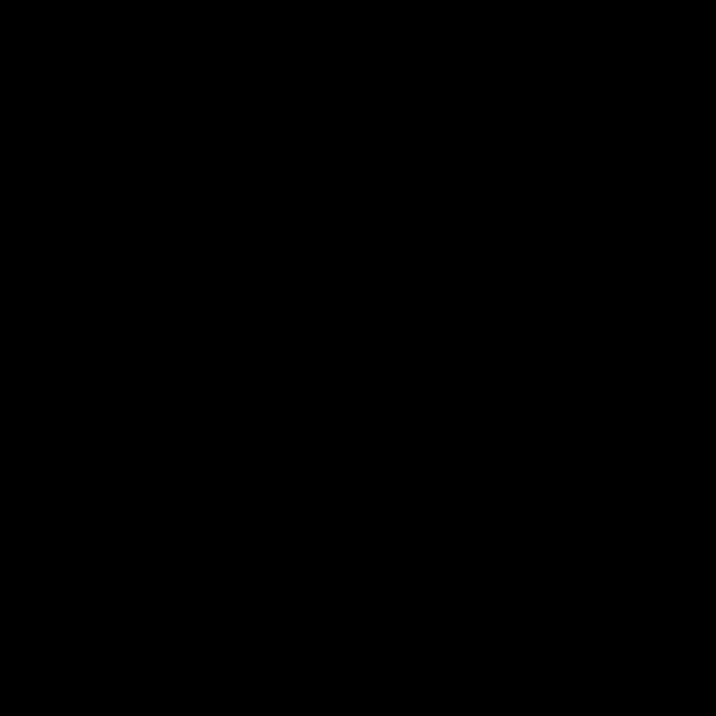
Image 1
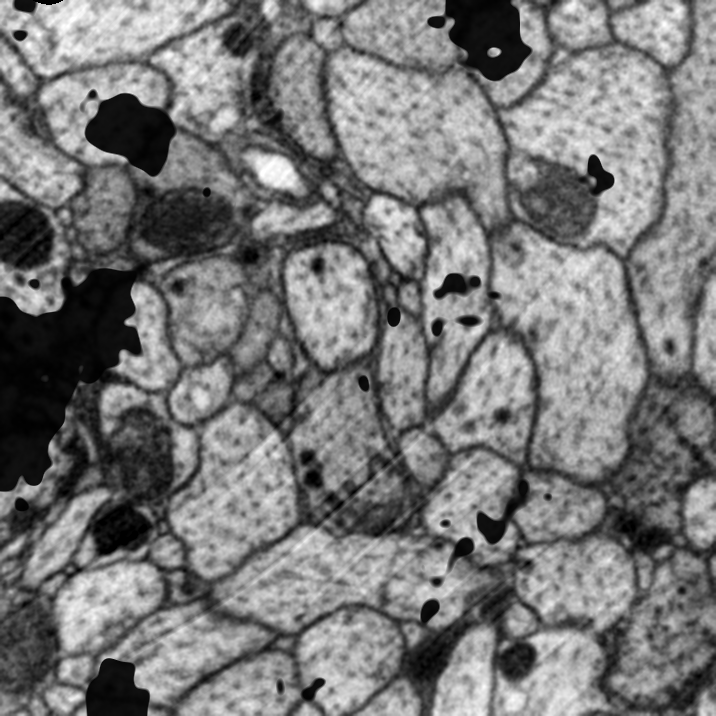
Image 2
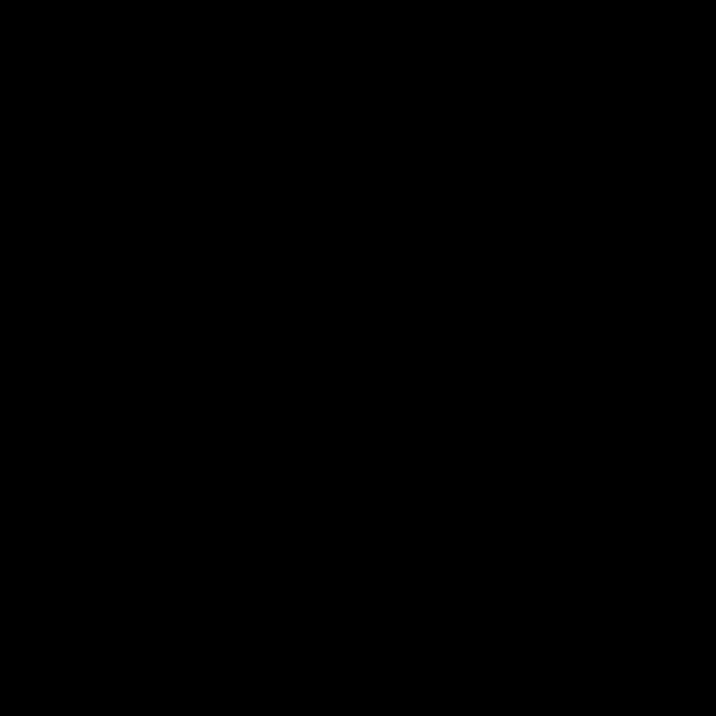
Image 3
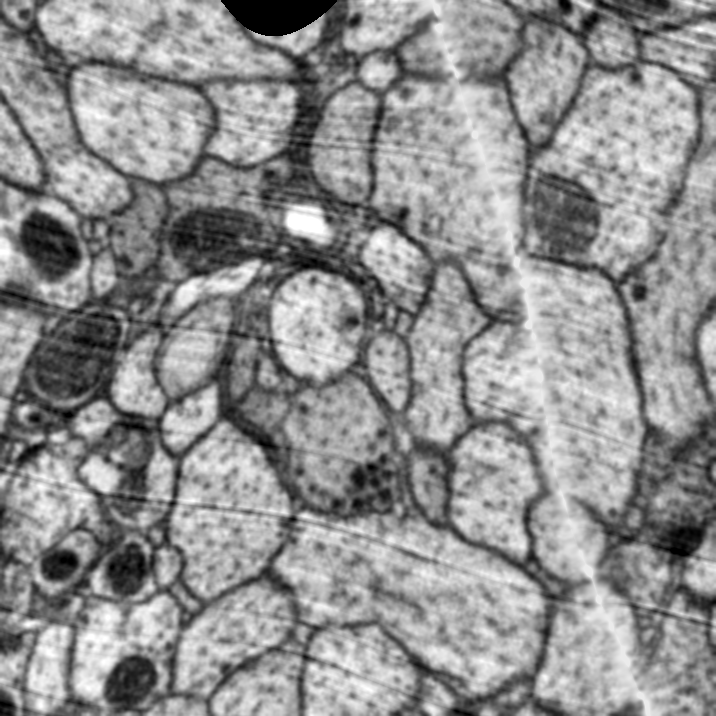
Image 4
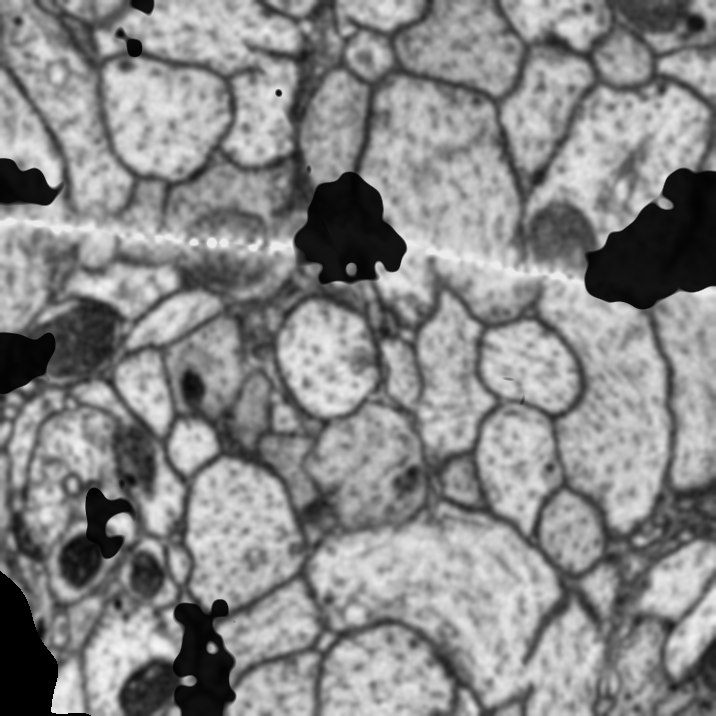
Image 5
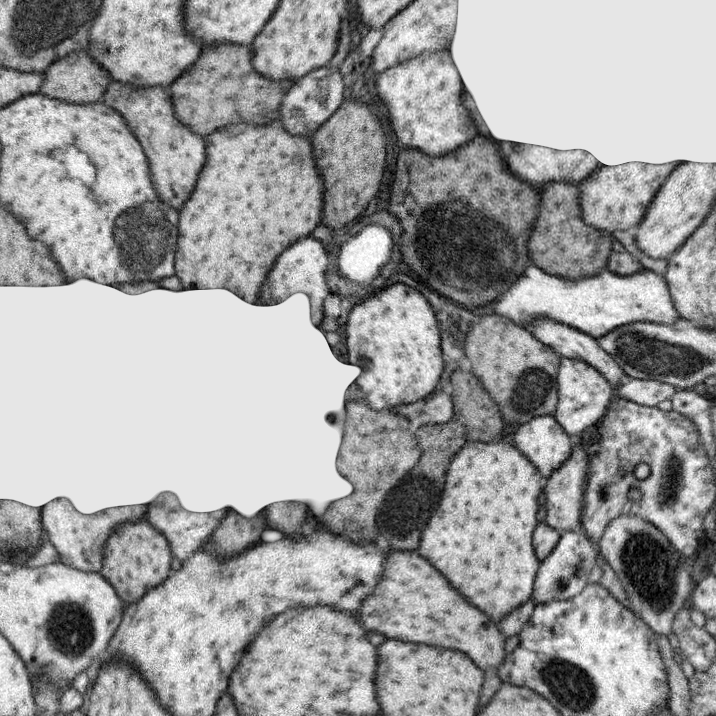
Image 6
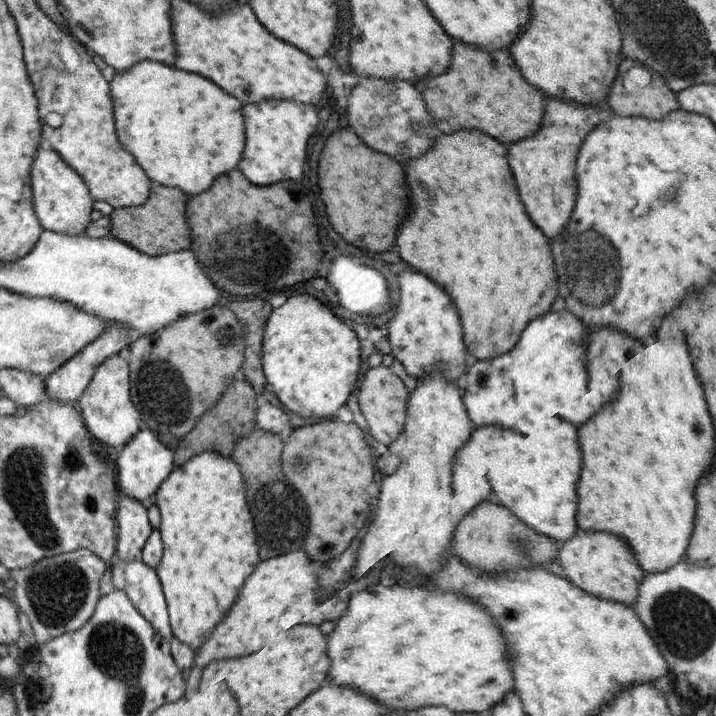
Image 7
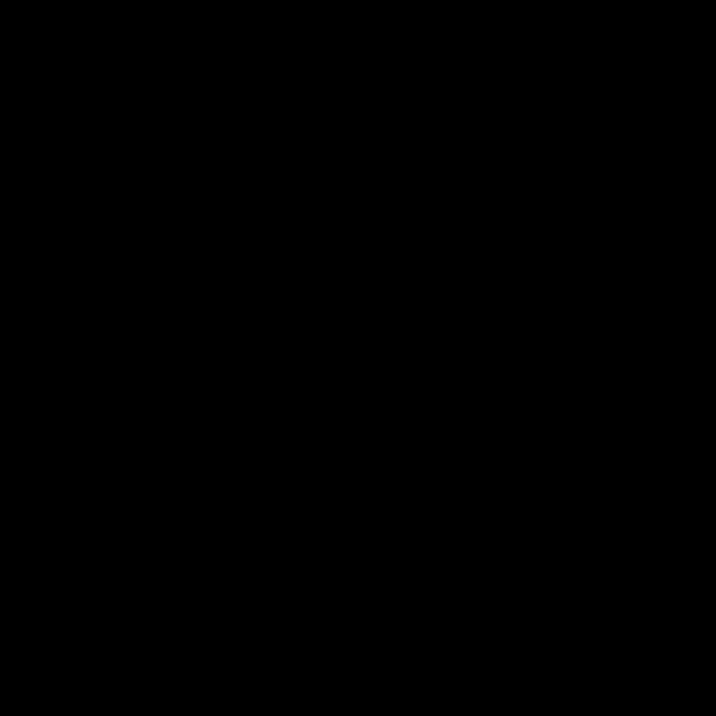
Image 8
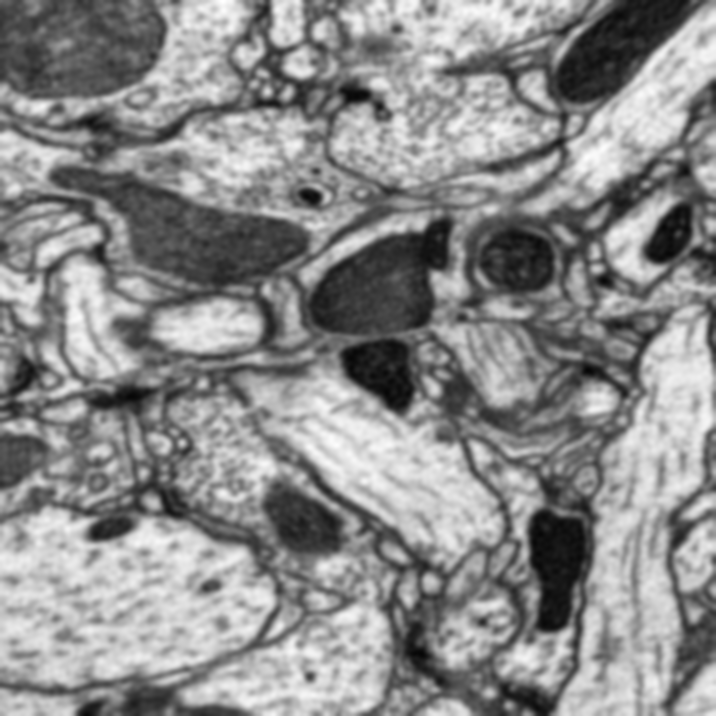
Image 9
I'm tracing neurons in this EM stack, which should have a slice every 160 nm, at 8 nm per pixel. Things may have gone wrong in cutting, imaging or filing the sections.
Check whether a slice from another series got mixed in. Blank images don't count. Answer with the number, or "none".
9

